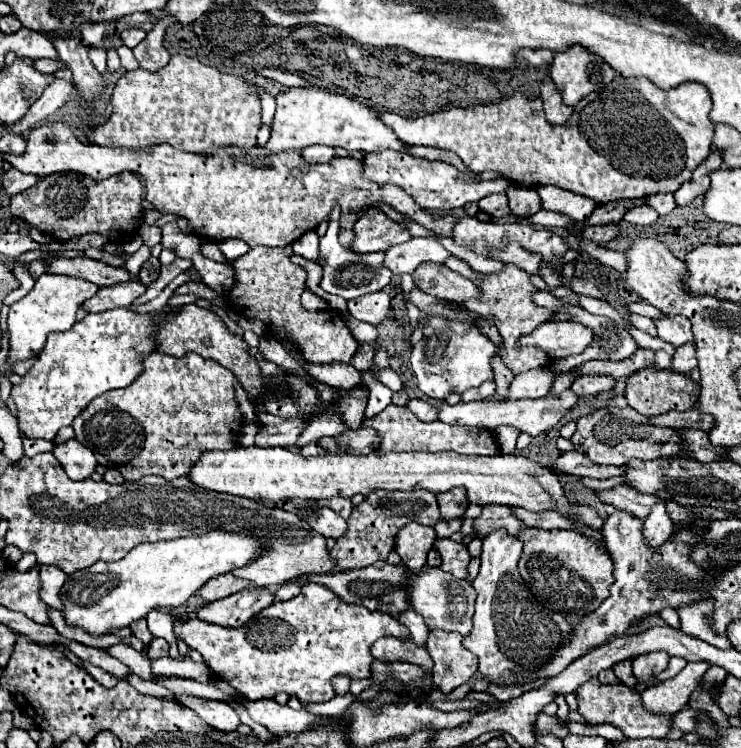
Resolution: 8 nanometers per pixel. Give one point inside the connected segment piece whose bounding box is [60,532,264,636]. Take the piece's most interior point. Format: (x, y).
(108, 596)

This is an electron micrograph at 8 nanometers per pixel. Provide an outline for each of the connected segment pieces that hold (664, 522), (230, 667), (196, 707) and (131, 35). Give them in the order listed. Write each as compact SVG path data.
M658 506L652 508L650 516L644 520L644 542L648 544L648 548L652 550L658 550L662 544L666 544L670 540L670 536L674 534L674 524L672 520L668 518L666 510Z
M320 584L302 586L296 598L274 602L242 628L224 628L190 616L186 624L176 620L174 634L204 656L216 678L226 680L248 700L274 698L278 692L286 692L298 696L302 704L334 698L332 678L336 676L372 678L370 646L376 640L384 636L410 638L410 630L390 614L348 604Z
M176 696L184 706L188 706L190 710L194 710L206 724L210 724L212 728L220 730L220 732L234 732L240 724L240 718L236 714L236 710L226 704L226 702L218 702L218 700L206 700L206 698L196 698L196 696Z
M126 28L120 36L122 36L122 42L124 42L128 48L134 48L134 46L146 36L146 32L140 30L140 28Z

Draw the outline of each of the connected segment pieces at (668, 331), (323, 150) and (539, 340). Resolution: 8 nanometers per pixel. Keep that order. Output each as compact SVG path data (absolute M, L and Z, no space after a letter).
M682 316L660 318L656 320L656 328L658 328L658 336L676 348L686 342L694 342L694 334L688 318L682 318Z
M308 146L308 150L300 152L306 164L318 164L318 162L330 162L334 158L334 148L330 146Z
M542 322L530 334L520 338L518 346L536 346L552 360L580 354L592 342L592 330L576 322Z

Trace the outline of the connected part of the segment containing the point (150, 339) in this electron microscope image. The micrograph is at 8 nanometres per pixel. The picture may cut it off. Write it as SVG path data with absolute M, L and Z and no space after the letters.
M116 308L108 312L98 312L98 314L86 314L82 322L76 322L68 332L54 332L48 336L46 346L42 348L36 364L28 374L22 378L18 386L12 386L10 398L16 402L18 408L18 422L20 430L26 438L44 438L44 440L54 440L56 432L62 426L70 426L76 414L80 414L82 408L90 404L96 396L116 390L116 388L126 388L140 372L140 354L148 354L154 350L154 336L152 336L152 316L148 314L136 314L128 308Z

